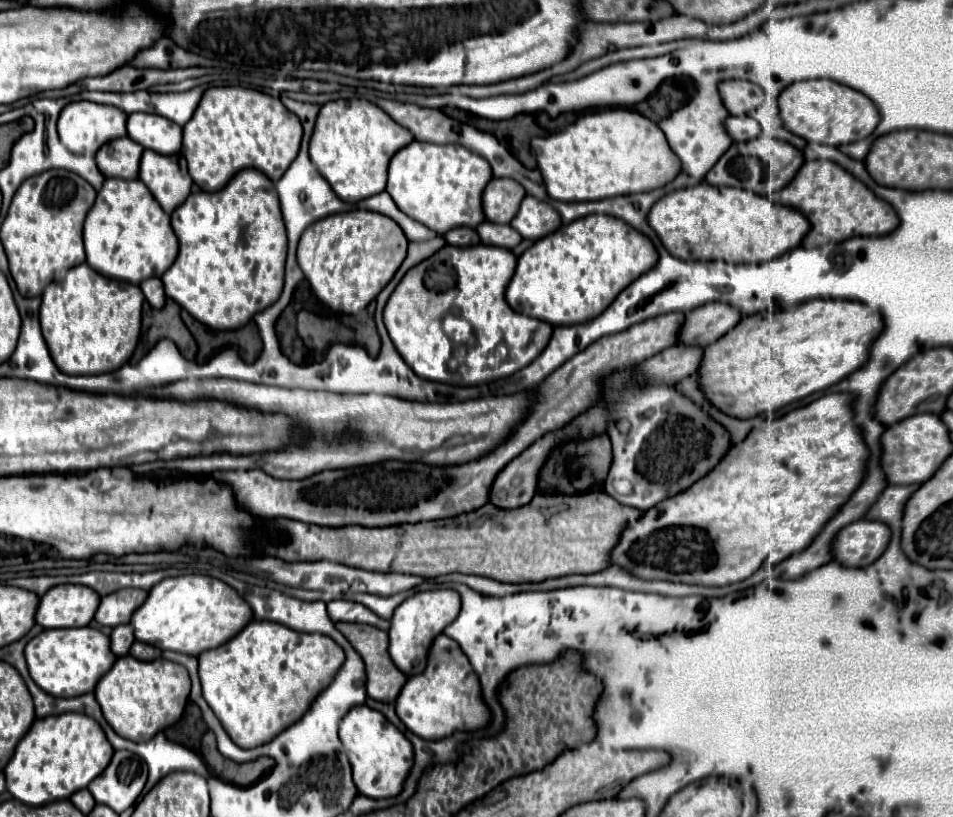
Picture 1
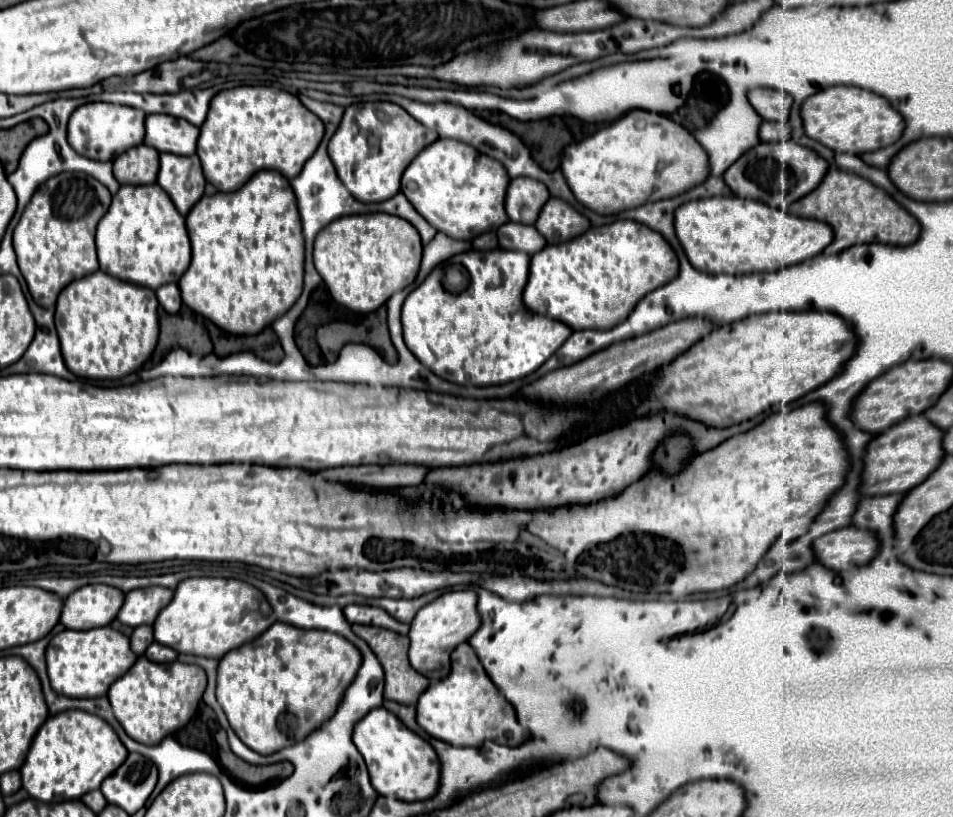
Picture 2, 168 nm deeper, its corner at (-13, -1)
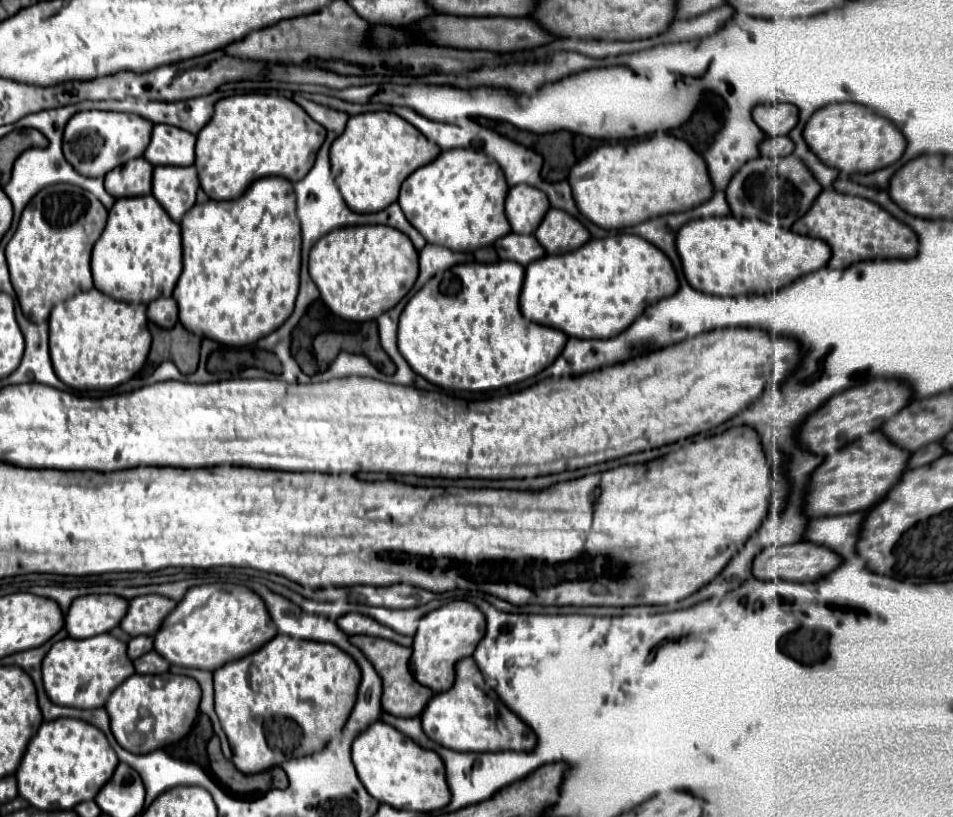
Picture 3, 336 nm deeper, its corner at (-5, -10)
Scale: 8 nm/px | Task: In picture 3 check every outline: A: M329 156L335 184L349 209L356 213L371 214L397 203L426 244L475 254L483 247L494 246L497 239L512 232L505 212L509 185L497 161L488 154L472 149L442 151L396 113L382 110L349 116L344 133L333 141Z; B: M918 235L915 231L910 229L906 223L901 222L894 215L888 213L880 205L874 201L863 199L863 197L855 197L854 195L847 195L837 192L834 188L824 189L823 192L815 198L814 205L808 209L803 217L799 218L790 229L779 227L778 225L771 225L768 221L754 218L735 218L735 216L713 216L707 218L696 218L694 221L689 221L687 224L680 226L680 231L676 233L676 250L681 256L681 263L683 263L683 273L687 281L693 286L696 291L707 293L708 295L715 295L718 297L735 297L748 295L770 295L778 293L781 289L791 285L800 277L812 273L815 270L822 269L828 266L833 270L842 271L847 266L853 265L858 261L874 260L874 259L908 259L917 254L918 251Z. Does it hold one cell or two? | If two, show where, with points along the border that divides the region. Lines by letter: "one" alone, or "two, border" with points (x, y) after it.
A: two, border (442, 151), (430, 162), (419, 166), (400, 185), (396, 202)
B: two, border (789, 229), (798, 234), (824, 240), (831, 251), (827, 262), (828, 265)

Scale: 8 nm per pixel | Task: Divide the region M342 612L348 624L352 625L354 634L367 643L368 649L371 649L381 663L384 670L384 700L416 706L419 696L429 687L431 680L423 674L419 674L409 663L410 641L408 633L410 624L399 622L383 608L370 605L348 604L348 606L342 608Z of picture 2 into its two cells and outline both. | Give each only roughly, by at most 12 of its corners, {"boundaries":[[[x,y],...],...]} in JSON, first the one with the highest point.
{"boundaries":[[[352,603],[342,608],[348,624],[371,625],[408,635],[410,624],[383,608]],[[353,624],[384,670],[384,700],[416,706],[431,680],[411,667],[408,635]]]}

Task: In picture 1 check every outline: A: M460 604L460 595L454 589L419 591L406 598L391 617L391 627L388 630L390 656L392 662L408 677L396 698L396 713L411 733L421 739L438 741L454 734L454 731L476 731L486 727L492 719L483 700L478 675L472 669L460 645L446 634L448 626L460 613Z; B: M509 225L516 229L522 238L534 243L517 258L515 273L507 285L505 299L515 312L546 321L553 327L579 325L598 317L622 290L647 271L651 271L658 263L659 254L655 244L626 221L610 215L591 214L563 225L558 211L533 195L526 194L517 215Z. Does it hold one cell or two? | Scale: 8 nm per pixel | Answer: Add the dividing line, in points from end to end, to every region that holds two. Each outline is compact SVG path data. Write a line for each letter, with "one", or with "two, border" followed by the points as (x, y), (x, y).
A: two, border (445, 633), (441, 633), (431, 643), (423, 670), (408, 678)
B: two, border (562, 225), (548, 234), (534, 242)

